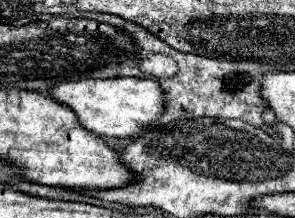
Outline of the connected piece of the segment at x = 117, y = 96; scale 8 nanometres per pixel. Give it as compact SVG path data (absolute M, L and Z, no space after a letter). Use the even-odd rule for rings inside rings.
M107 78L107 80L79 80L79 82L61 82L55 88L51 88L49 92L57 102L67 104L69 108L75 110L75 114L79 116L79 122L103 136L103 138L131 138L137 136L141 130L145 130L149 124L153 124L155 120L159 120L165 114L165 90L159 86L157 80L153 78Z

